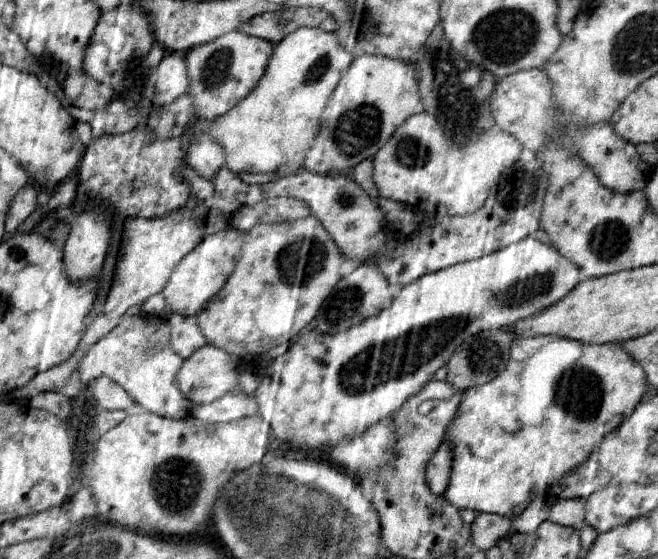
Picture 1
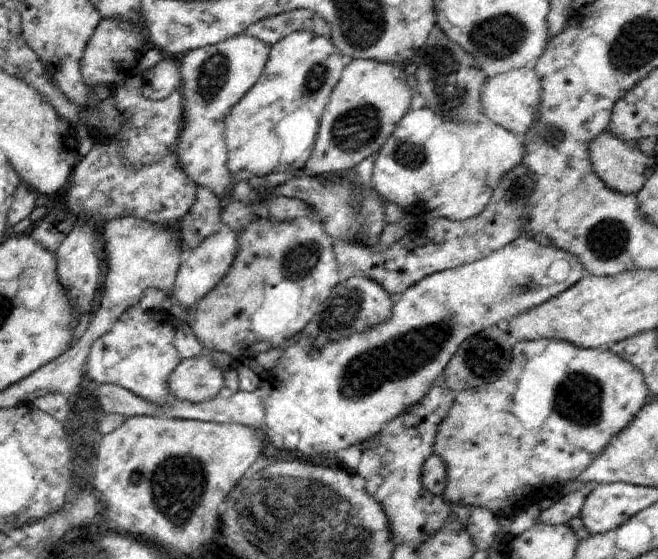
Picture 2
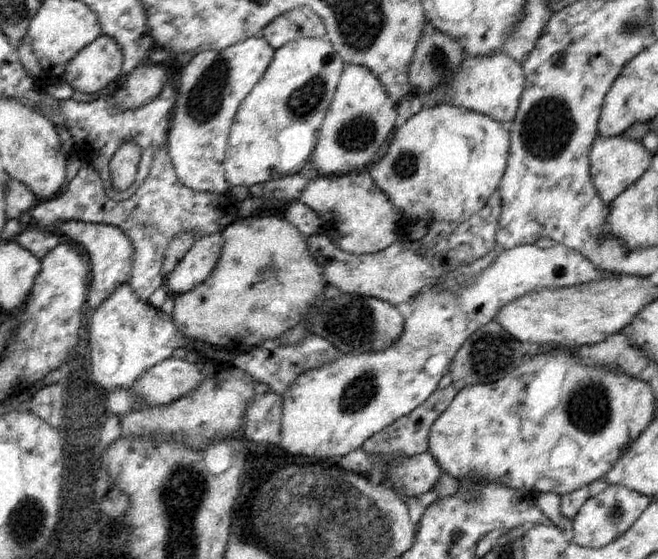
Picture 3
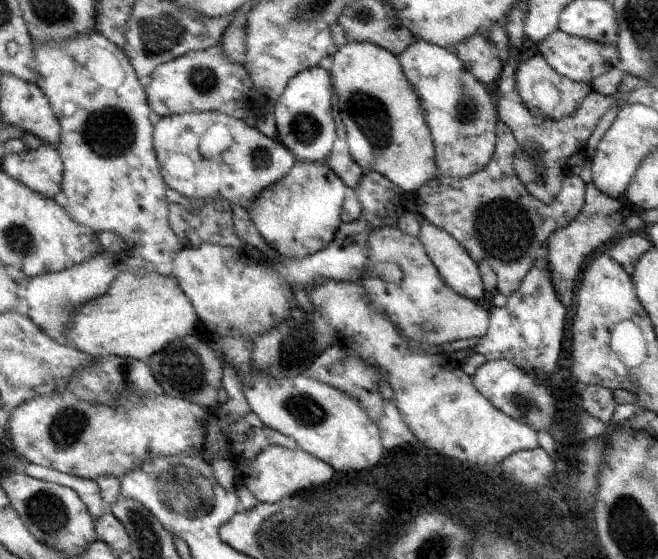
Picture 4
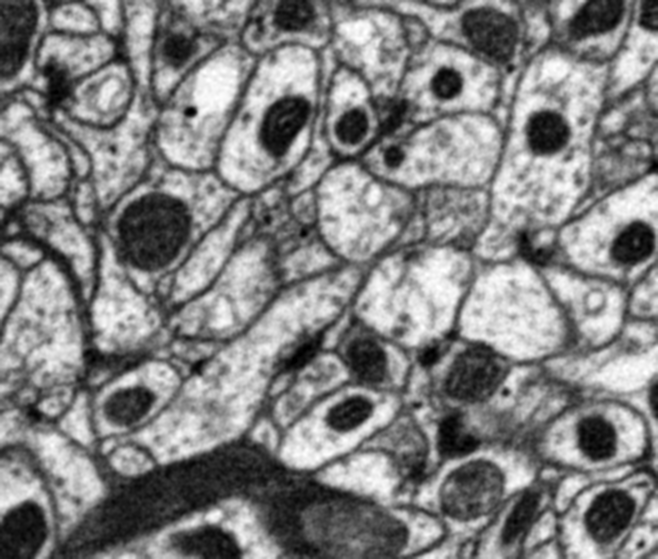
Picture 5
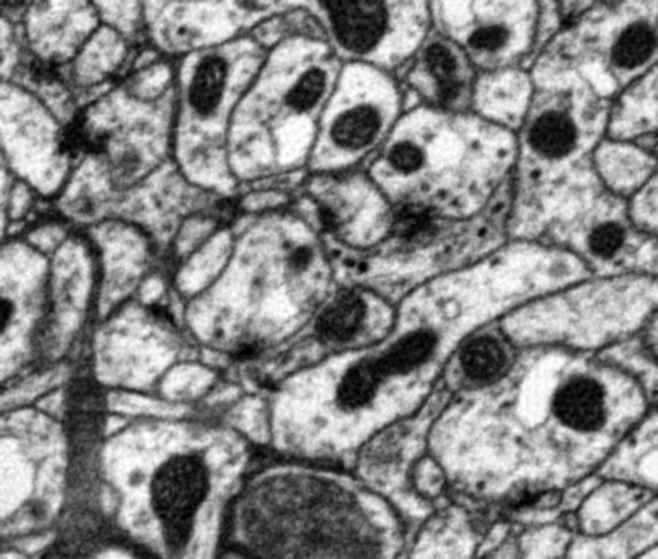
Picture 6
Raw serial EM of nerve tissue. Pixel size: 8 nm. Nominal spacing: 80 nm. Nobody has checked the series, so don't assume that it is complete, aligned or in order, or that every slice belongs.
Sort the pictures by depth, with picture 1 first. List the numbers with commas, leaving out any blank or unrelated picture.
1, 2, 6, 3, 4, 5

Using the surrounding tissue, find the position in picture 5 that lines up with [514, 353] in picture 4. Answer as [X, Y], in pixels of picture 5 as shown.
[143, 353]

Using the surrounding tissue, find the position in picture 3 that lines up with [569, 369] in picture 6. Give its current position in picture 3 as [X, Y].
[577, 361]

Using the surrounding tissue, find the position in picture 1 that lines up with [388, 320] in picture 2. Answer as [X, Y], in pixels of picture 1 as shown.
[388, 320]

